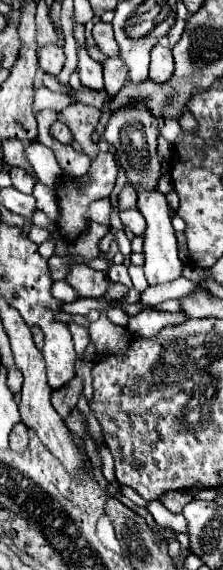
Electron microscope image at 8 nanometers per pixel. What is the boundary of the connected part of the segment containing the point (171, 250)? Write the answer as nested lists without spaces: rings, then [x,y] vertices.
[[[137,189],[137,205],[135,209],[145,217],[147,221],[147,231],[145,231],[145,277],[149,281],[149,285],[155,283],[167,283],[173,281],[177,277],[181,277],[181,269],[183,269],[183,261],[177,257],[177,239],[175,239],[175,229],[171,225],[171,213],[169,213],[169,205],[167,199],[161,191],[153,189]]]

